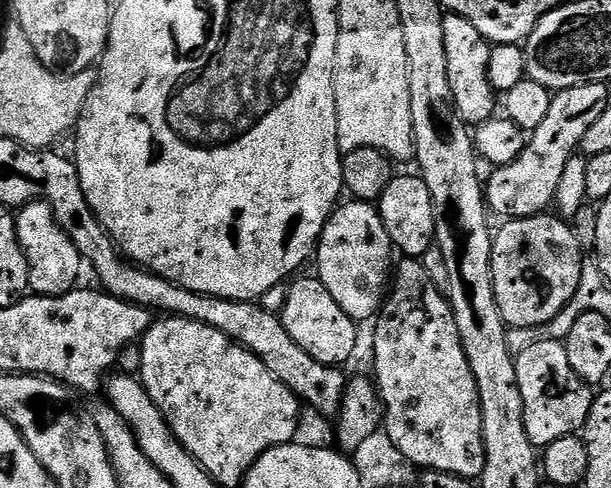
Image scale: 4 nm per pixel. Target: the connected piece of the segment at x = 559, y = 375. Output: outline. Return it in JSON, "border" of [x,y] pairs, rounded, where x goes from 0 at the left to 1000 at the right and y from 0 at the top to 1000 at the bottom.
{"border":[[[885,695],[861,709],[853,725],[843,730],[848,801],[854,801],[854,834],[861,891],[867,908],[879,916],[894,916],[948,889],[966,850],[971,799],[933,752],[926,736],[926,711],[921,699]]]}

